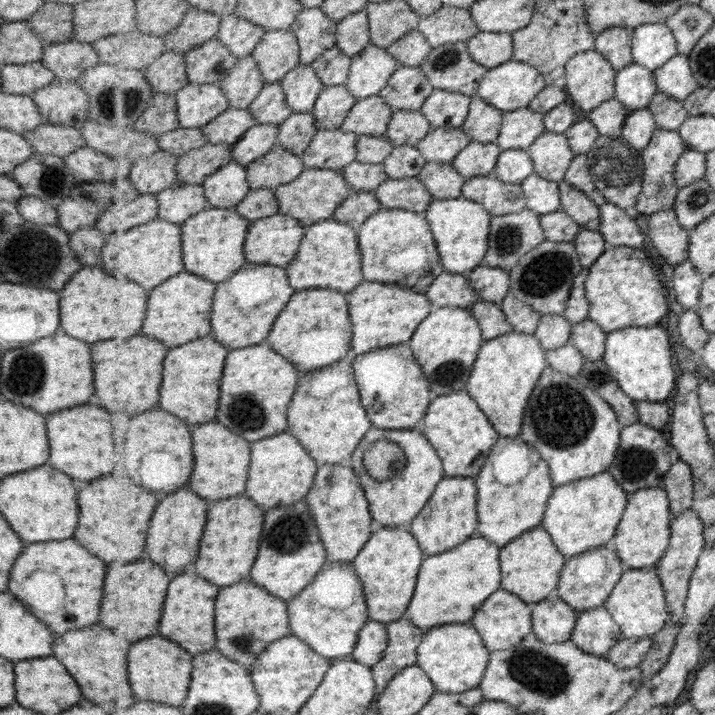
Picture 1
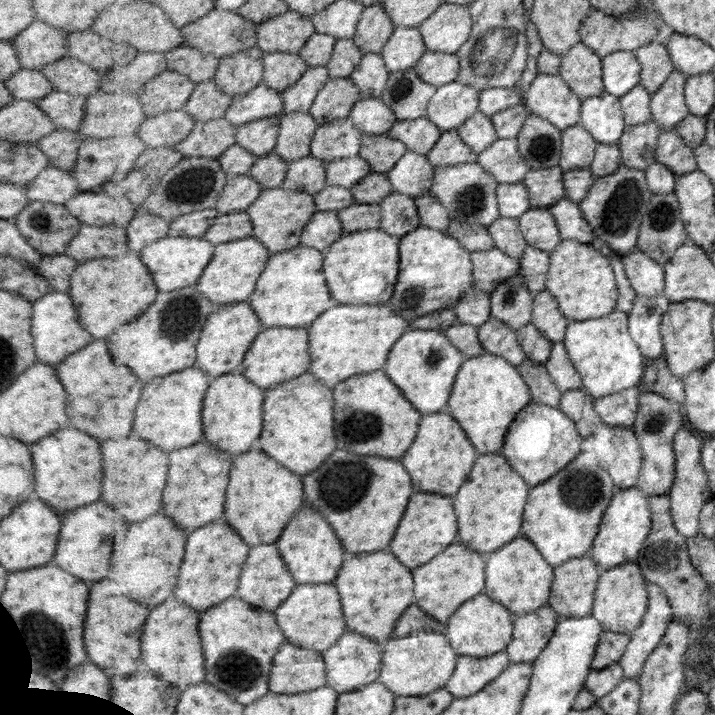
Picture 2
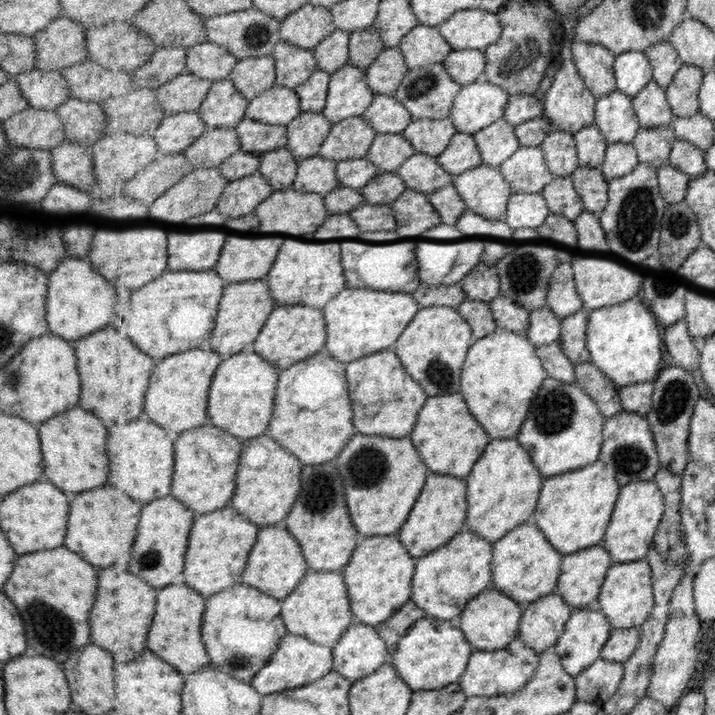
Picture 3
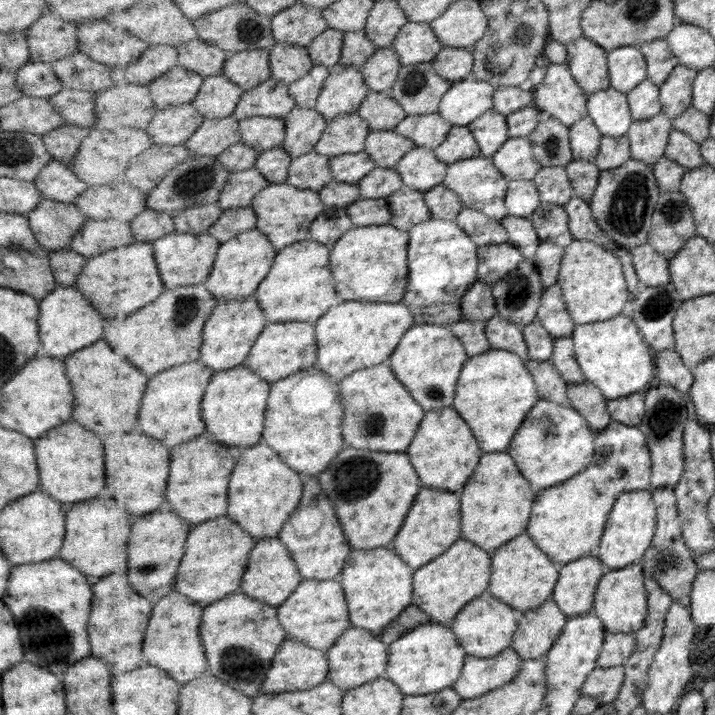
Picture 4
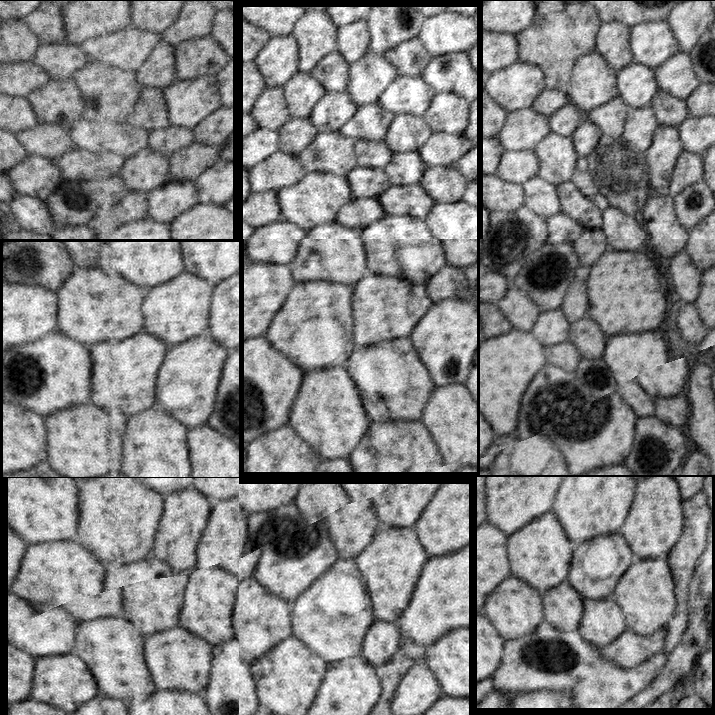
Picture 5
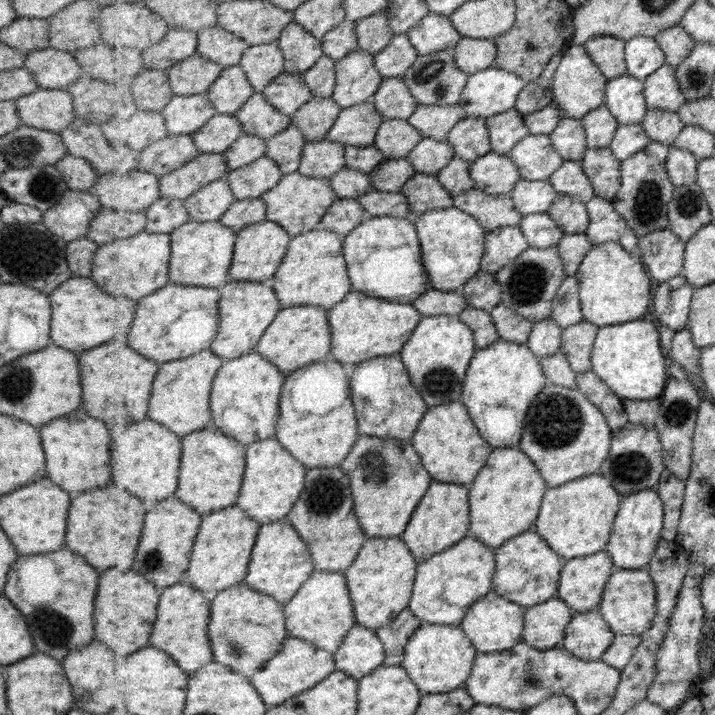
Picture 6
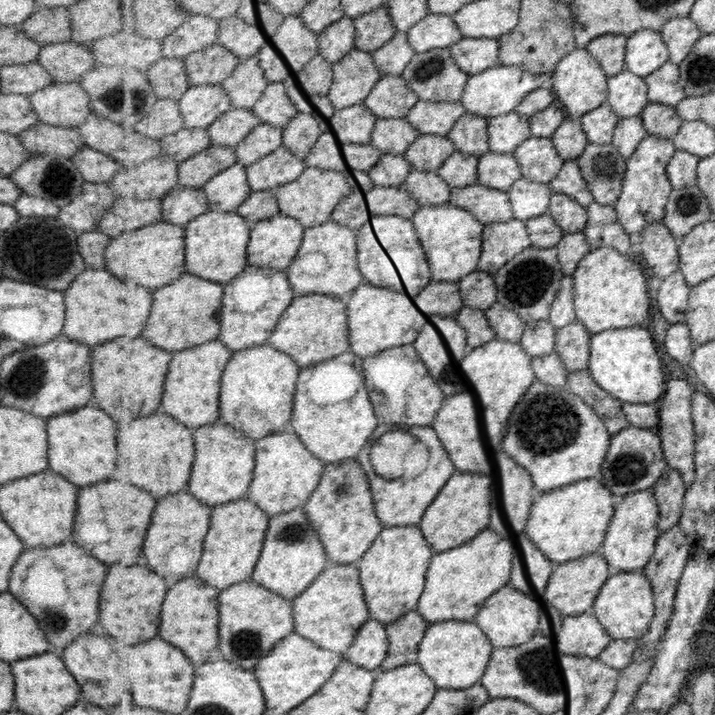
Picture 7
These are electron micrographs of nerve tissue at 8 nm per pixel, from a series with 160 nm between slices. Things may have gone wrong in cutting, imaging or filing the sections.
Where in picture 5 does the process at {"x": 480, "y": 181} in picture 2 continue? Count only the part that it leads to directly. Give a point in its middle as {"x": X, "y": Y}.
{"x": 520, "y": 167}

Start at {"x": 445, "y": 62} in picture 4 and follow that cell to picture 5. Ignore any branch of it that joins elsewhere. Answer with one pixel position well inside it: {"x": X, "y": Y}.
{"x": 495, "y": 51}

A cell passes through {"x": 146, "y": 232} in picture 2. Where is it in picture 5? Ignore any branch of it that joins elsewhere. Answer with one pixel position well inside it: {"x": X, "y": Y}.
{"x": 168, "y": 203}

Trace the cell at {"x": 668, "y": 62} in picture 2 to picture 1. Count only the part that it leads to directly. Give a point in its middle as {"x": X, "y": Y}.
{"x": 691, "y": 23}

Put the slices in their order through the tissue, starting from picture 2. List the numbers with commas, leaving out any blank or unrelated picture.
2, 4, 3, 6, 7, 1, 5

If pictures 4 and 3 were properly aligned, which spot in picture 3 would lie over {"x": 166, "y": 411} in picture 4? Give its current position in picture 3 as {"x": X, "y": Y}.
{"x": 167, "y": 404}

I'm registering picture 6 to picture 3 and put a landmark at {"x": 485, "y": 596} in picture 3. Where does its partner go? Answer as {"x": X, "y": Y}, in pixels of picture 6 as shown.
{"x": 484, "y": 602}

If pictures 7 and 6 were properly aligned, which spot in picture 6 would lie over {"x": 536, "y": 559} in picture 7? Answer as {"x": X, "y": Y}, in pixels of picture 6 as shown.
{"x": 549, "y": 554}

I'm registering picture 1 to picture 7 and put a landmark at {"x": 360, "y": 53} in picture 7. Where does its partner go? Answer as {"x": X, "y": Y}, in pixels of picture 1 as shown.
{"x": 370, "y": 49}

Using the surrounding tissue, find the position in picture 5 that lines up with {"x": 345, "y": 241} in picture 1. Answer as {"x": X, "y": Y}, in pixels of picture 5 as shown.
{"x": 341, "y": 240}

